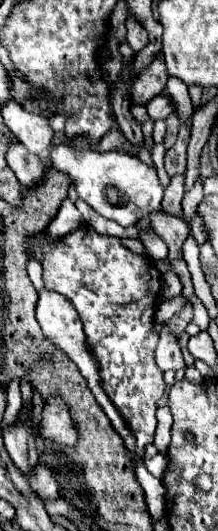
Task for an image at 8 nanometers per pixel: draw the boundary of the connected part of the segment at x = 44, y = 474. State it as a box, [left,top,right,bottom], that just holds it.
[29,463,61,501]

